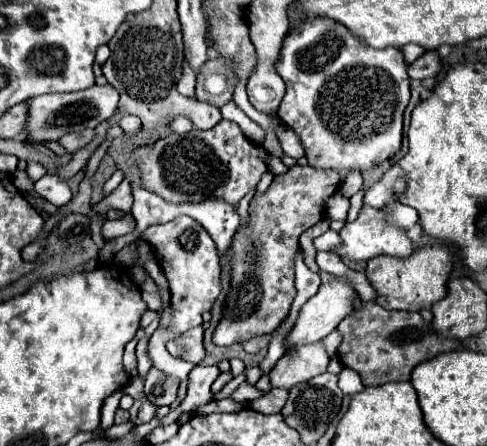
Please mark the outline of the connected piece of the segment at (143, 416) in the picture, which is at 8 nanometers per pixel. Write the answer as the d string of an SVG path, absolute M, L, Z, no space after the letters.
M144 398L144 406L142 406L140 412L138 412L138 420L134 420L132 424L138 426L138 424L144 424L144 422L150 422L150 420L154 418L154 414L156 414L156 408Z

